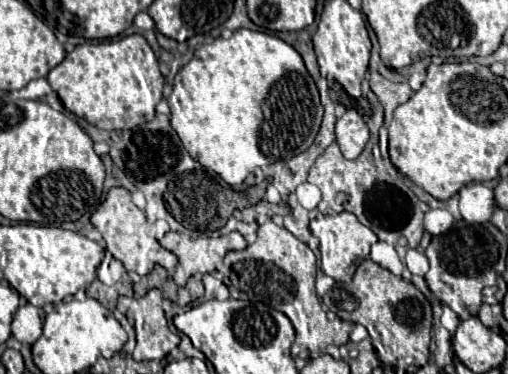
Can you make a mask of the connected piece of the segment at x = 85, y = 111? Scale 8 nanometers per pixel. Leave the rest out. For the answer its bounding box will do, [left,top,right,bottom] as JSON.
[46,35,164,131]

